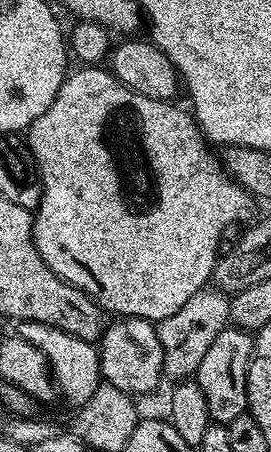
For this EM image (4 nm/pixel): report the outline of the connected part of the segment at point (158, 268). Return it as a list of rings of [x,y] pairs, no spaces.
[[[81,65],[62,78],[59,89],[53,96],[51,105],[45,108],[42,115],[38,115],[35,122],[28,124],[29,143],[27,151],[31,156],[37,174],[41,180],[41,203],[33,216],[33,240],[39,249],[43,261],[59,278],[75,285],[81,291],[86,291],[90,297],[106,312],[117,317],[132,317],[160,321],[171,317],[171,313],[179,313],[191,297],[195,297],[210,282],[213,268],[217,265],[219,252],[222,250],[221,238],[225,230],[241,215],[241,210],[251,202],[251,196],[228,171],[222,160],[213,156],[214,148],[210,146],[201,134],[197,120],[184,106],[164,99],[152,99],[138,91],[132,91],[127,85],[117,80],[112,71],[101,65]]]

